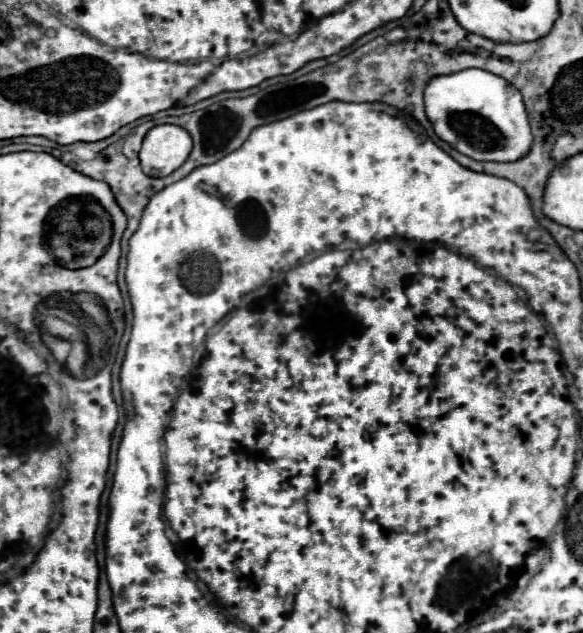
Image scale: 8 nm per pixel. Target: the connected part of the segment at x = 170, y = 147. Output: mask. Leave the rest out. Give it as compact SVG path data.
M162 124L146 134L140 150L140 164L146 176L168 176L186 162L190 152L190 134L180 126Z

